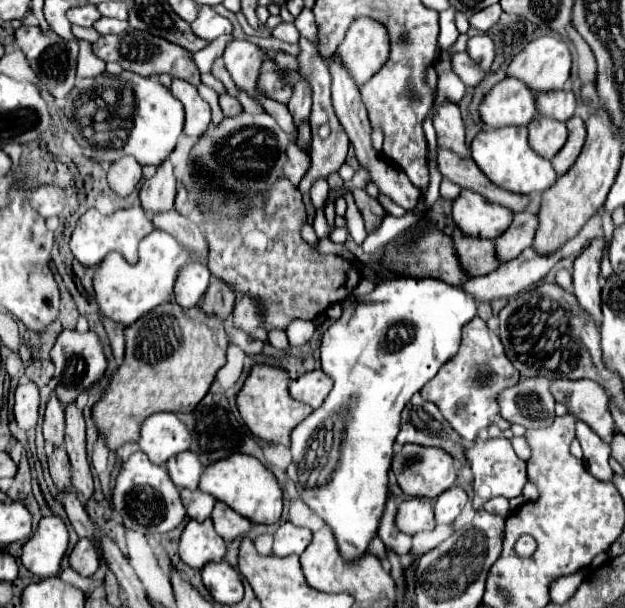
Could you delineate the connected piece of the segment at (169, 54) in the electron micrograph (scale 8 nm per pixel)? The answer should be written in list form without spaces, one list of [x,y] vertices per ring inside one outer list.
[[[127,29],[119,35],[103,35],[93,43],[93,51],[97,57],[101,57],[103,61],[115,61],[119,63],[123,69],[143,75],[143,77],[151,77],[151,75],[161,75],[161,73],[169,73],[171,77],[179,77],[185,79],[191,85],[199,85],[201,83],[201,73],[191,57],[191,53],[175,43],[169,43],[163,37],[151,35],[147,31],[133,31]]]

